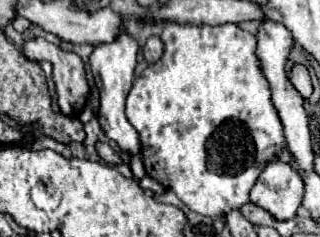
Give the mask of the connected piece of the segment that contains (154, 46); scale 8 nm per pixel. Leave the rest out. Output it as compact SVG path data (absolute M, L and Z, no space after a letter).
M151 36L143 46L143 58L147 64L155 64L163 54L163 44L159 36Z

